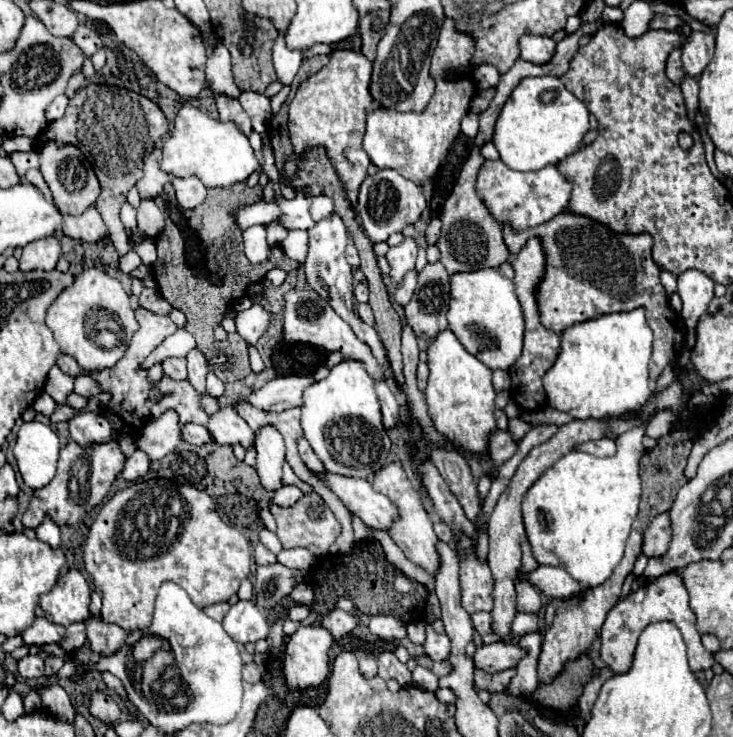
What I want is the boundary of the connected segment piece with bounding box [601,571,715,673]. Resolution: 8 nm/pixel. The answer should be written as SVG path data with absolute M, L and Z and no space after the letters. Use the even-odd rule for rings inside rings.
M671 571L671 573L665 573L657 579L653 579L651 583L643 585L641 589L633 591L627 599L619 601L609 611L609 615L603 623L603 631L601 631L601 659L613 669L613 673L627 673L627 669L631 669L633 653L635 653L637 639L639 639L641 631L647 625L657 623L657 621L671 621L681 631L683 641L687 645L687 655L691 659L693 673L711 669L715 659L713 659L713 653L709 653L701 645L701 637L695 629L695 613L689 607L689 593L687 593L683 581Z

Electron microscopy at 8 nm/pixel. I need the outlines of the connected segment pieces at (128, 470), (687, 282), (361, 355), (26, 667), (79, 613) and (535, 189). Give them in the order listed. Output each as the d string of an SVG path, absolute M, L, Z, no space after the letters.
M137 449L137 451L127 459L127 463L125 463L123 471L121 471L121 477L123 477L125 481L137 481L137 479L141 479L147 471L149 471L149 459L147 459L147 455L145 455L143 451Z
M689 269L681 273L677 277L677 283L679 283L677 293L681 295L685 309L693 313L689 317L699 317L703 313L703 305L707 305L707 301L711 301L713 297L715 283L699 269Z
M311 287L307 289L289 289L285 295L285 325L283 325L283 337L287 343L311 343L315 347L321 347L325 351L339 351L345 359L359 359L365 363L369 375L375 381L385 381L385 369L379 365L371 349L359 341L353 333L353 329L343 321L323 297L319 297Z
M27 655L19 659L19 675L23 679L37 679L43 675L43 659L39 655Z
M69 569L65 575L59 577L53 591L41 597L39 605L51 623L67 627L89 617L89 595L91 589L87 579L77 569Z
M485 161L477 177L477 193L491 215L501 225L509 223L515 231L543 225L563 213L571 201L571 191L573 183L559 173L557 165L547 165L539 171L513 171L503 161Z

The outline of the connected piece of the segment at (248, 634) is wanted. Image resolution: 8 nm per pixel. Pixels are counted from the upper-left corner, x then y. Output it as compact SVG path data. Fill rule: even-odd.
M237 601L223 619L225 631L239 643L255 643L265 639L269 623L251 601Z

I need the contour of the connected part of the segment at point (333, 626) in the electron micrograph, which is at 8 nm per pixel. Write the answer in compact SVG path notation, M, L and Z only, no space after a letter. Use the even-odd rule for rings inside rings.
M333 609L331 613L327 613L327 615L321 619L321 625L325 625L335 639L341 639L343 635L351 633L351 631L353 631L361 621L365 621L365 619L369 619L369 615L361 615L361 613L359 613L359 617L357 617L357 615L353 615L353 613L343 611L343 609Z

